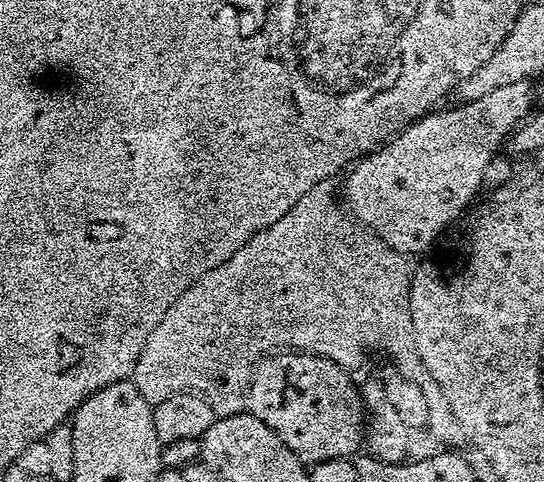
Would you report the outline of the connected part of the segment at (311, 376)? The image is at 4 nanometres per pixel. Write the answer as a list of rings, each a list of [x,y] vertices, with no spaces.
[[[309,355],[291,366],[291,379],[277,432],[304,466],[314,466],[326,460],[345,460],[354,457],[364,447],[363,397],[351,376],[348,369],[337,366],[337,362],[324,356]]]

